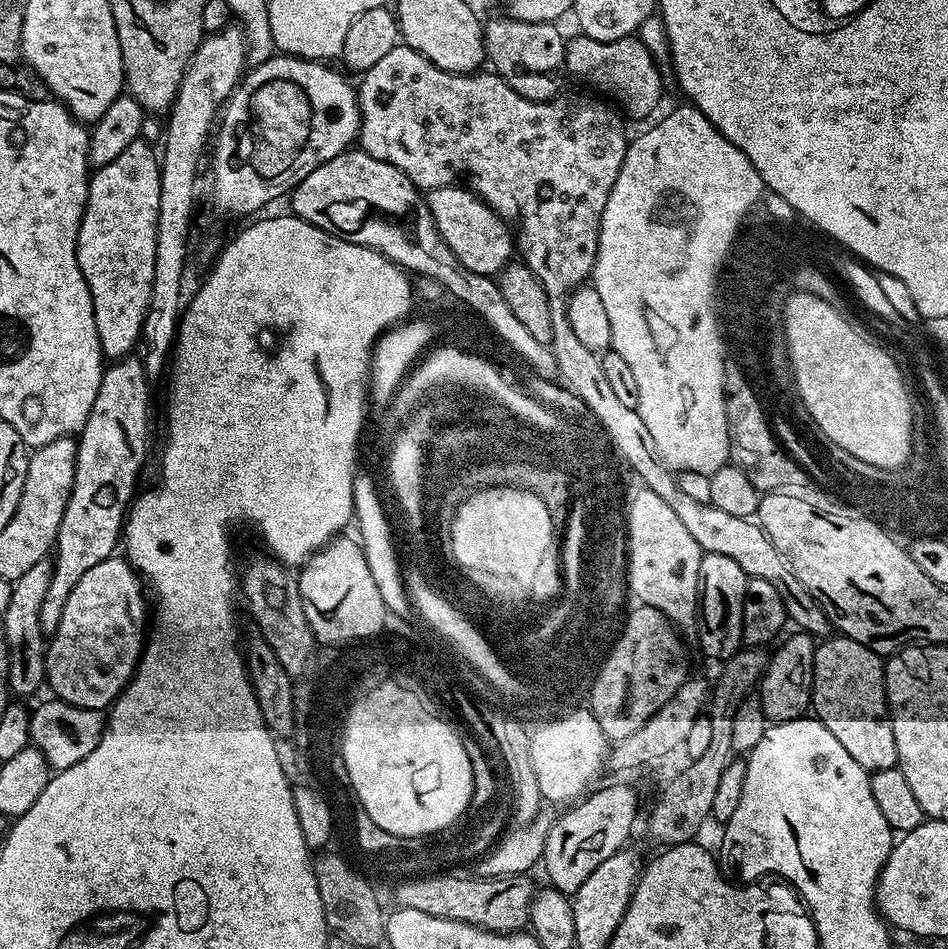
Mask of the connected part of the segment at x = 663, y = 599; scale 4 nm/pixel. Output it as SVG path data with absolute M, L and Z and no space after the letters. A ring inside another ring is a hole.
M646 487L639 491L627 505L627 587L640 604L658 610L681 633L691 633L696 626L700 547L658 494Z

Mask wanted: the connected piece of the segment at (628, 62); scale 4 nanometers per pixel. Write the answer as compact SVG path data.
M581 34L565 43L565 71L596 88L597 93L620 101L619 107L627 114L642 120L648 117L662 100L662 76L658 62L648 47L635 35L612 42L600 42Z

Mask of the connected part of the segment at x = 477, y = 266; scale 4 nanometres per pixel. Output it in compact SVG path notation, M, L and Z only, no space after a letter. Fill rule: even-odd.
M464 186L433 188L427 193L426 199L430 214L438 226L438 234L442 234L446 246L450 246L450 250L454 250L458 262L462 262L462 266L466 266L466 270L474 270L474 274L491 277L504 271L514 256L514 232L513 229L512 232L508 229L511 228L509 221L503 220L486 201L480 199L476 193L468 191Z

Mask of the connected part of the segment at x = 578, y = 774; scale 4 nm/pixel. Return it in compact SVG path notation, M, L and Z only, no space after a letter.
M584 706L540 723L531 729L530 763L534 765L534 778L538 778L541 797L545 801L579 801L597 783L600 771L605 771L610 751L608 737L602 734L602 726L598 726L594 714Z

